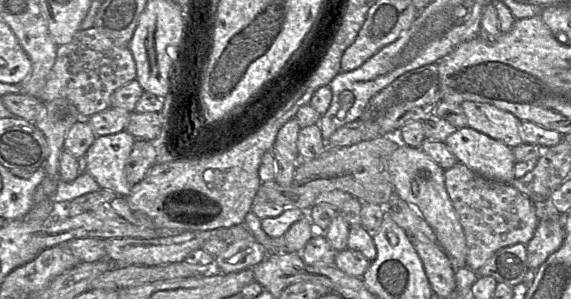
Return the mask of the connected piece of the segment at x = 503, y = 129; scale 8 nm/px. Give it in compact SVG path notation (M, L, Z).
M464 101L460 105L467 116L468 127L501 141L510 148L525 143L521 120L511 112L482 102Z

